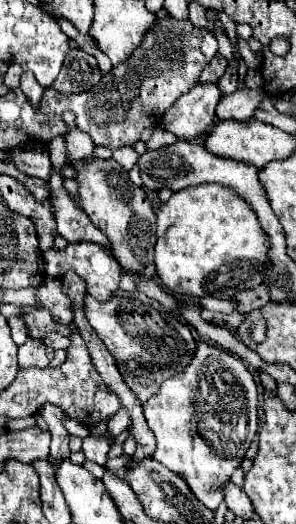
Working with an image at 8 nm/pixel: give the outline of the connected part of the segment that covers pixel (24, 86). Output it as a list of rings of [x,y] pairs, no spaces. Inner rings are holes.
[[[22,73],[20,77],[20,89],[24,91],[24,95],[28,95],[28,99],[32,99],[32,103],[38,103],[46,91],[46,87],[42,87],[36,77],[32,73]]]

